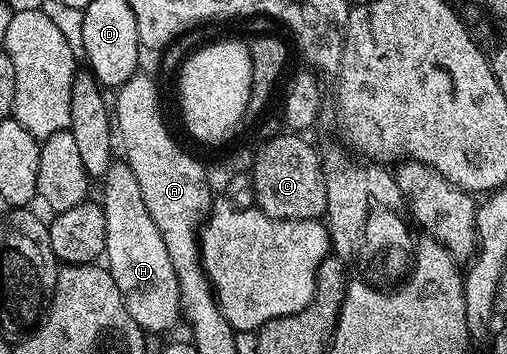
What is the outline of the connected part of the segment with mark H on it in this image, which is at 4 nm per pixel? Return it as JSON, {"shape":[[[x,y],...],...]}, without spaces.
{"shape":[[[113,162],[108,167],[102,187],[102,207],[106,218],[106,270],[118,286],[126,310],[130,310],[130,318],[134,318],[145,333],[168,332],[182,320],[180,283],[174,274],[170,254],[166,254],[166,242],[162,242],[162,234],[158,234],[154,218],[150,218],[150,210],[146,210],[146,198],[142,198],[142,190],[132,169],[124,162]]]}

